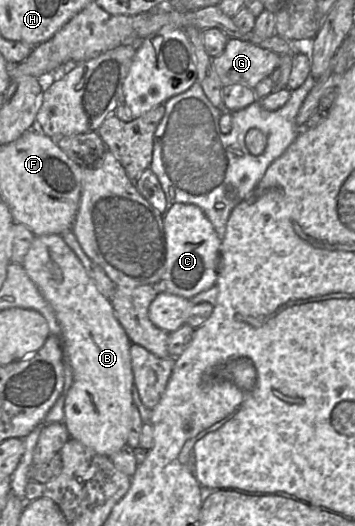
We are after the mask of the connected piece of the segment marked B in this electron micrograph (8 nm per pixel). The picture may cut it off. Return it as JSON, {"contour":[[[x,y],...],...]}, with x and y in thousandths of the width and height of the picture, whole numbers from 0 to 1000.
{"contour":[[[172,447],[99,449],[62,504],[155,595],[180,677],[194,684],[206,705],[206,728],[186,751],[177,800],[197,835],[214,835],[270,861],[307,869],[358,846],[375,781],[377,719],[366,679],[372,650],[324,601],[313,570],[276,551]]]}

